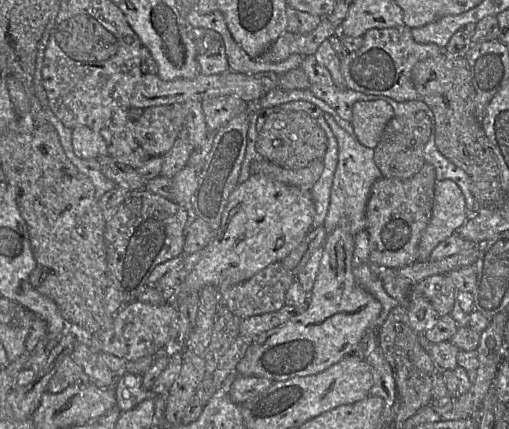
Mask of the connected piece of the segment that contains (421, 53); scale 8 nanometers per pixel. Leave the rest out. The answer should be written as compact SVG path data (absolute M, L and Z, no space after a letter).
M407 26L371 29L364 35L360 49L340 60L340 70L349 89L384 95L398 102L411 101L419 98L411 78L413 67L419 61L440 55L442 51L445 49L435 44L415 42Z

